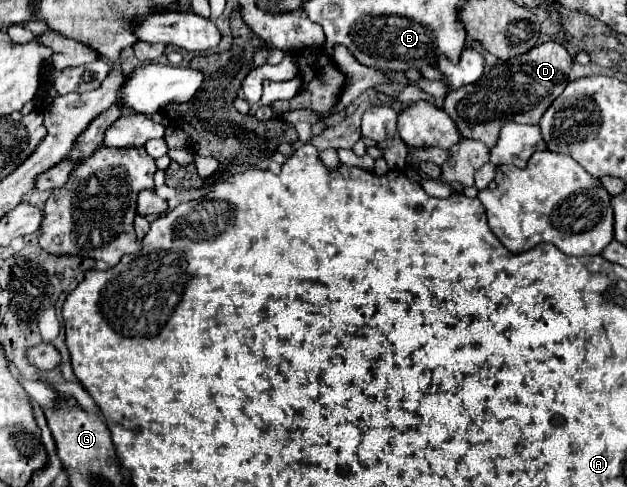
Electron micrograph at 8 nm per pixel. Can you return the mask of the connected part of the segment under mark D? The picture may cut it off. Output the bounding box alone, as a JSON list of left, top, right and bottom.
[442,42,574,148]

